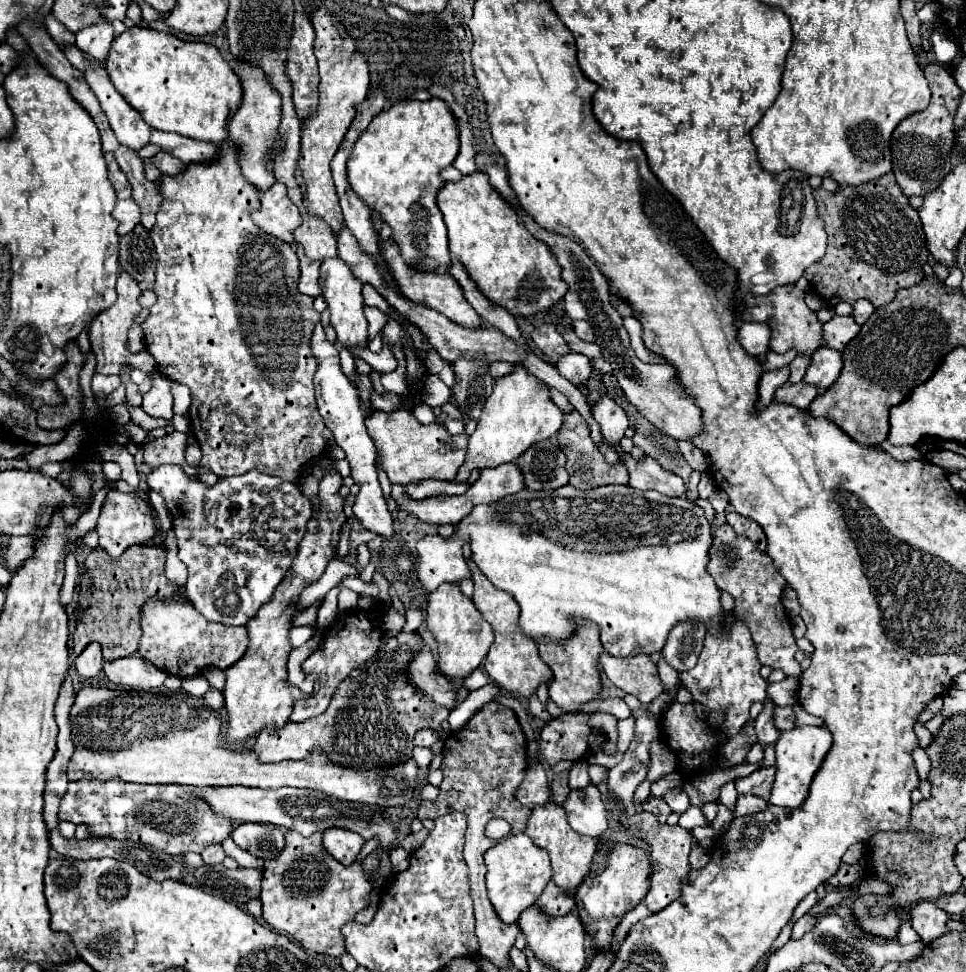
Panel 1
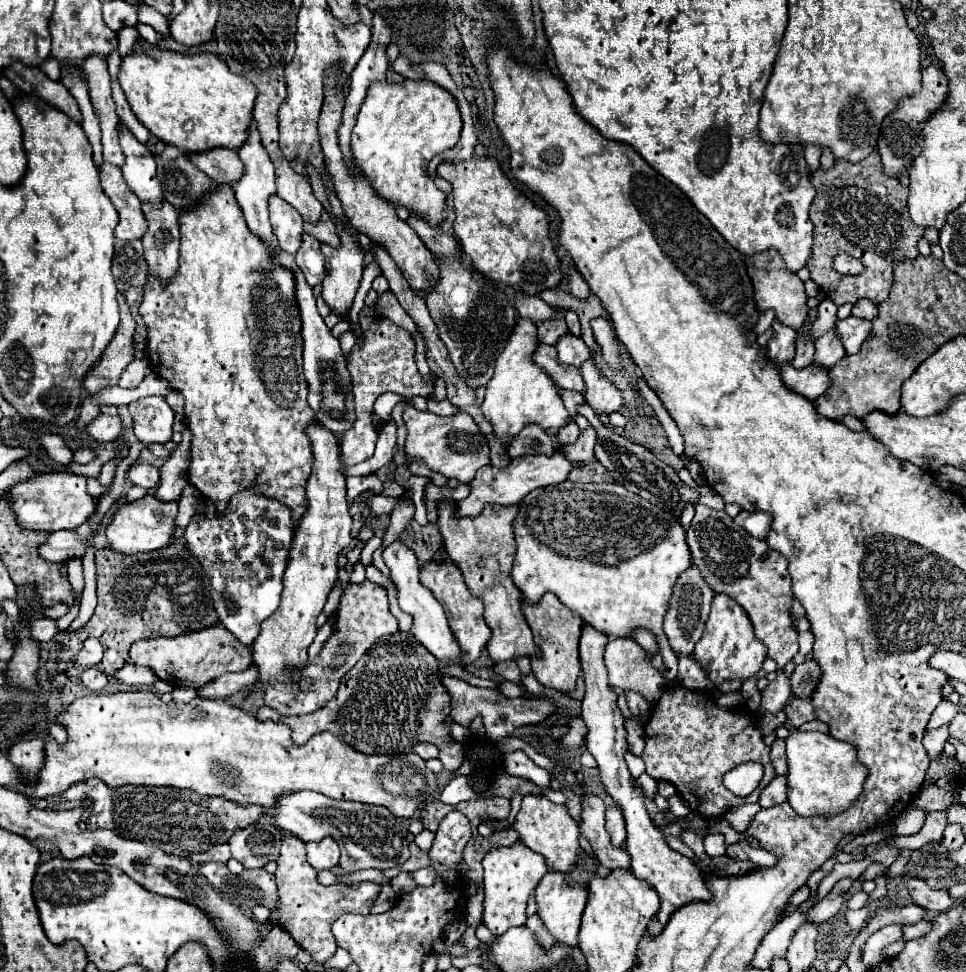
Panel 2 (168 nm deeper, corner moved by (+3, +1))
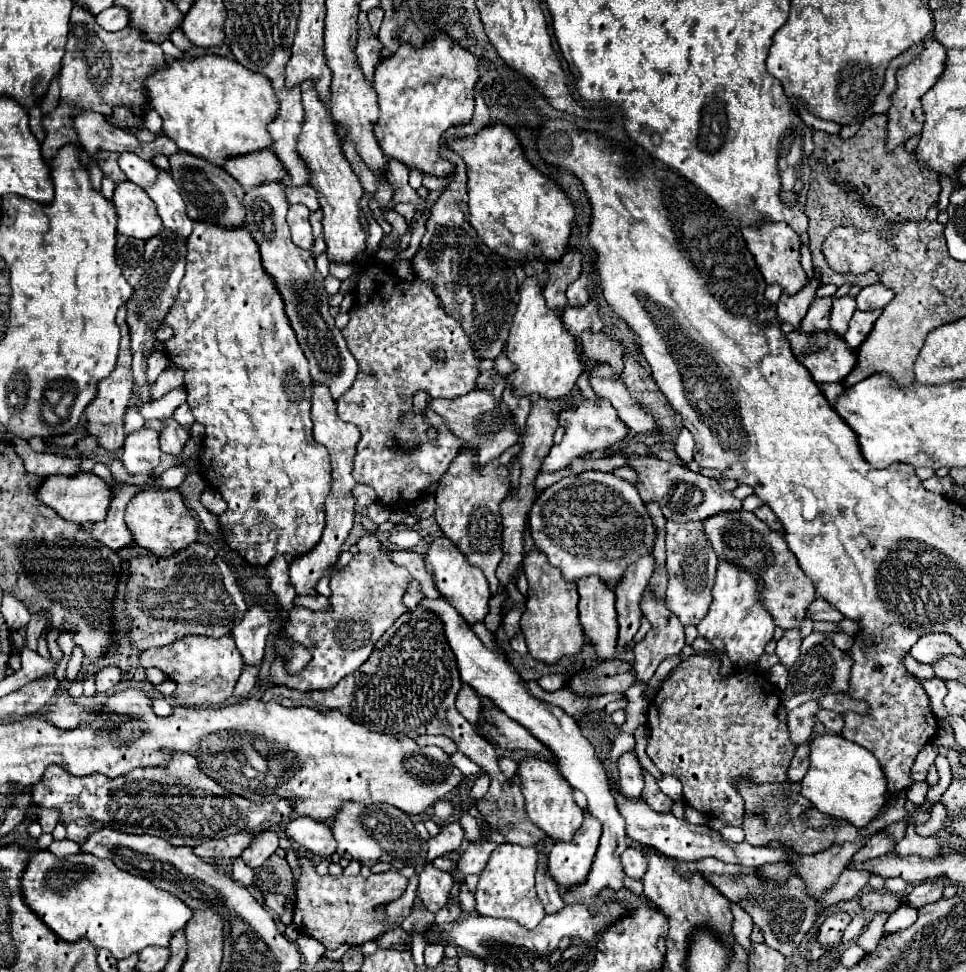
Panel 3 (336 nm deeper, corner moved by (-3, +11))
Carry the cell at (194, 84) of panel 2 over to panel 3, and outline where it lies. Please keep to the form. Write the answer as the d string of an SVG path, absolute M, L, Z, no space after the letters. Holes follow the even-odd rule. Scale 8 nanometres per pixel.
M204 54L196 58L176 58L168 62L164 72L156 72L156 76L148 76L148 98L150 106L162 118L162 132L172 138L180 150L186 150L194 156L204 156L212 164L222 166L222 162L230 156L256 152L268 148L272 138L266 130L268 120L274 120L278 110L278 100L274 96L272 84L264 74L250 72L236 60L222 58L216 54Z

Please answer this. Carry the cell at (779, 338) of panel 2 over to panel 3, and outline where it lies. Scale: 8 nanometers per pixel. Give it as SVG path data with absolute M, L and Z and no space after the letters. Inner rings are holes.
M810 280L798 294L794 296L788 296L788 294L782 294L776 308L778 308L778 320L782 324L792 324L794 330L800 330L800 324L808 312L808 306L814 298L814 292L816 288L820 286L820 280Z

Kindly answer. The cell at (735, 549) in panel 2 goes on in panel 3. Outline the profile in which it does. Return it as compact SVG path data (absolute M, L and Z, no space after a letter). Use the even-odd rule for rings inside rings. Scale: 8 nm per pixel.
M746 510L736 512L736 516L728 516L728 512L722 516L710 516L708 520L702 520L702 524L718 560L736 564L762 580L760 602L774 618L774 624L782 630L800 630L802 620L806 618L806 608L816 598L816 590L810 578L800 570L796 556L784 540L784 534L768 528Z

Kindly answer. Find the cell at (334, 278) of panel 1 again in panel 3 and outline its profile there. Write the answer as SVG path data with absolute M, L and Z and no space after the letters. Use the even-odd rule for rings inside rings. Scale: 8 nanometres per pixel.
M312 82L302 84L302 104L304 104L304 124L298 138L298 154L306 160L308 168L312 170L312 186L316 188L324 212L324 240L326 240L326 254L330 262L336 264L352 264L358 260L362 252L366 252L366 238L368 230L362 226L362 186L352 172L346 156L342 154L340 138L336 136L336 128L328 114L328 104L322 102L314 90Z

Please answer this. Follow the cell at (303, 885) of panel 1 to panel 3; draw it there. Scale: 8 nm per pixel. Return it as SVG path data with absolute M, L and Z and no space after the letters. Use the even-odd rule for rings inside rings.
M296 854L300 866L300 878L294 880L294 920L292 924L304 936L312 936L320 940L326 950L336 950L344 942L348 944L362 944L366 940L380 938L384 932L384 916L374 916L374 908L378 904L388 904L396 900L404 890L408 880L400 876L396 870L384 874L370 874L370 876L320 876L314 868L312 858L304 854Z

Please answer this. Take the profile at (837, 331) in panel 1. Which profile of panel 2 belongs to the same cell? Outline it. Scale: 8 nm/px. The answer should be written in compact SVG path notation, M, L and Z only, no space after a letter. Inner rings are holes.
M850 316L846 320L838 320L836 322L836 330L838 330L840 338L842 338L842 344L846 348L846 354L858 354L862 342L872 332L872 322Z

